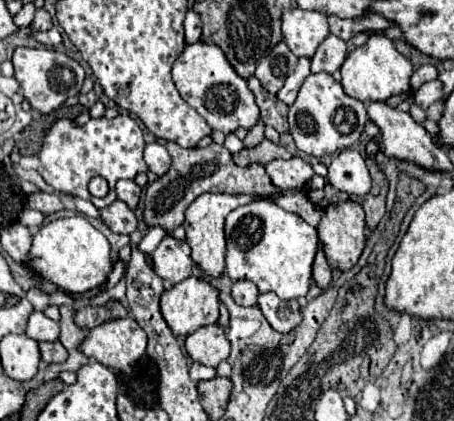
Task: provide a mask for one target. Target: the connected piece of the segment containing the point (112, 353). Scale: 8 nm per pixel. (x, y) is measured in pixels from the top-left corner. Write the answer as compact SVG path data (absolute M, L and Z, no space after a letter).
M126 317L94 327L80 349L84 355L110 369L134 375L138 373L138 361L146 355L146 345L146 333L142 327Z

